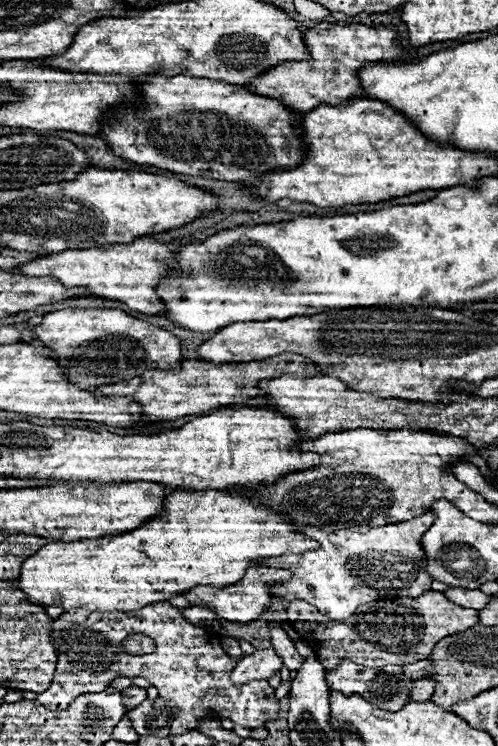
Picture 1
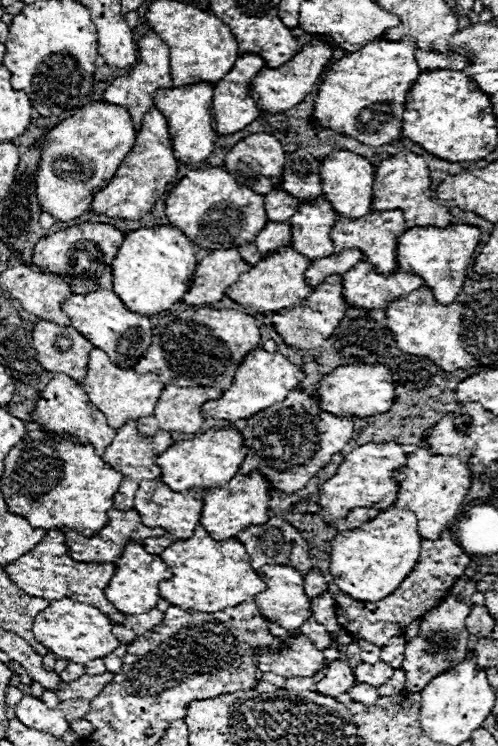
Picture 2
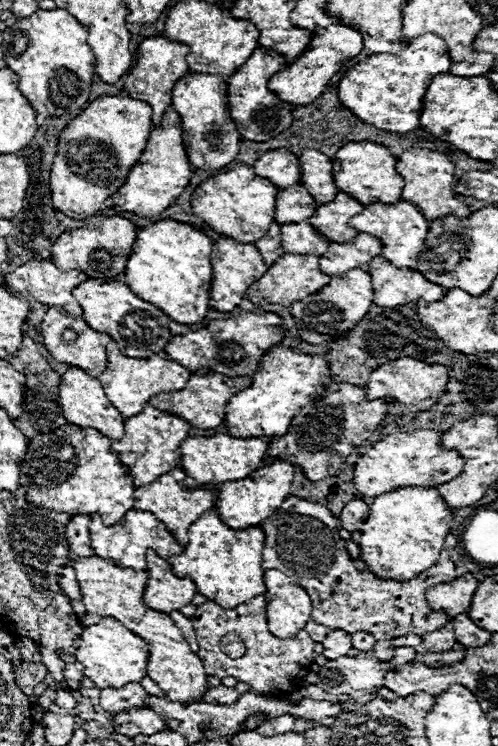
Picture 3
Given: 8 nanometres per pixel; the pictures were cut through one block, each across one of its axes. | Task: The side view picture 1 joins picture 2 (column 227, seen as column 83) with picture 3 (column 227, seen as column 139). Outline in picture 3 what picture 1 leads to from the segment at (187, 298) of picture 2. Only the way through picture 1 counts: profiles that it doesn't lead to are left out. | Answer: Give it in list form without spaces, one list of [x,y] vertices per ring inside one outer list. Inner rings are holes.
[[[220,238],[214,242],[212,250],[214,250],[212,252],[212,276],[214,276],[214,280],[212,280],[210,308],[220,310],[220,312],[230,312],[242,302],[248,286],[266,274],[268,266],[264,264],[264,260],[254,244],[240,244],[232,238]]]

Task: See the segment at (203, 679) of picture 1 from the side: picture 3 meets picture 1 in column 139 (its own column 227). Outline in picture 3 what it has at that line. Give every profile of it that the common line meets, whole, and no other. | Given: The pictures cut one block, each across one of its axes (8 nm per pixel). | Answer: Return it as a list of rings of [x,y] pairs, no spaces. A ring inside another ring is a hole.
[[[256,596],[256,598],[248,600],[246,604],[240,604],[230,610],[224,610],[210,600],[200,604],[196,614],[190,618],[190,622],[196,630],[198,646],[200,646],[198,656],[204,664],[208,676],[218,676],[218,678],[234,676],[238,682],[246,682],[254,692],[272,694],[276,690],[278,692],[296,690],[302,684],[302,680],[306,678],[310,664],[316,658],[316,654],[314,654],[316,642],[310,640],[308,632],[304,632],[304,630],[300,630],[294,640],[282,640],[282,638],[272,636],[272,632],[268,630],[264,606],[266,606],[264,596]],[[202,608],[206,608],[206,610],[202,610]],[[226,634],[238,634],[246,642],[244,658],[232,660],[220,650],[220,640]]]

